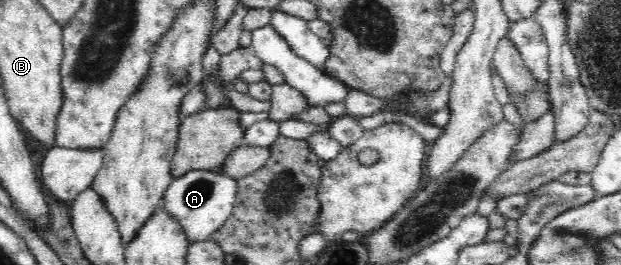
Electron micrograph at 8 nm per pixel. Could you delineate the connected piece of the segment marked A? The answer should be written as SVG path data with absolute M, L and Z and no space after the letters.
M190 170L188 174L173 178L173 184L166 192L163 211L179 226L189 244L206 242L218 232L230 218L236 198L236 180L228 178L219 170Z

